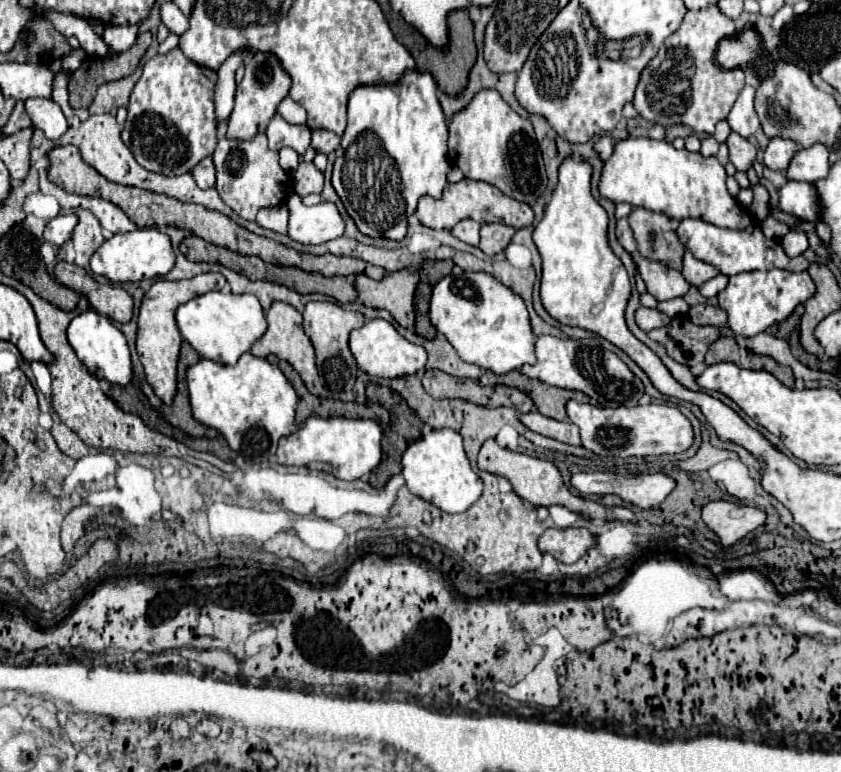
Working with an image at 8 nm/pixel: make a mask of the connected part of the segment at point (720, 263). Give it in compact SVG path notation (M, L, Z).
M682 219L680 227L678 227L678 235L680 241L684 243L686 249L690 249L694 253L694 257L698 257L704 263L710 263L714 267L720 269L722 275L730 277L736 273L746 273L746 271L768 271L768 269L786 269L786 271L806 271L808 269L808 261L804 259L804 255L798 257L788 257L784 253L784 249L780 247L780 241L768 239L762 233L760 223L752 223L742 231L734 231L734 229L722 229L716 227L712 223L706 223L702 219Z

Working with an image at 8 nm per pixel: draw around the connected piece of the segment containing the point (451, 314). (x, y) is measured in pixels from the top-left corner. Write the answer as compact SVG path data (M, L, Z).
M456 271L442 277L432 289L430 319L436 331L452 343L464 361L490 369L496 375L536 361L534 333L524 301L510 287L504 287L494 275L484 271Z

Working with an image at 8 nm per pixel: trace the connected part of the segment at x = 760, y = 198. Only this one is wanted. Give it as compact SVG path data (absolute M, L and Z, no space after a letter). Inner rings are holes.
M760 183L752 185L752 191L754 191L754 203L750 207L750 213L758 221L764 221L770 215L770 211L768 211L768 191Z

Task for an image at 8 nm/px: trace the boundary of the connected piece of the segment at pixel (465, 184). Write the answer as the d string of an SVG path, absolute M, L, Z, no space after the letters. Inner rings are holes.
M462 179L458 183L450 183L440 199L432 199L430 195L420 197L420 203L414 213L422 225L430 229L452 229L460 219L474 219L478 223L504 223L514 229L522 229L532 225L534 213L530 205L516 201L512 197L502 195L494 185L484 183L484 181L472 181L472 179Z

